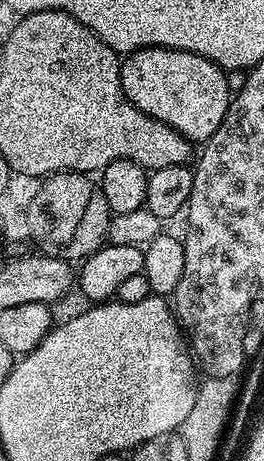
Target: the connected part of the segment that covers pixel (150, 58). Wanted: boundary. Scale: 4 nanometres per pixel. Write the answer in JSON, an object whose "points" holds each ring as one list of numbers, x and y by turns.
{"points":[[144,47,142,51,132,52,121,65,121,84,125,96,140,111,171,125,190,141,210,139,215,129,223,125,223,117,227,113,231,98,231,87,229,91,229,83,225,78,226,72,214,65,210,59,190,51,173,51,170,47]]}

